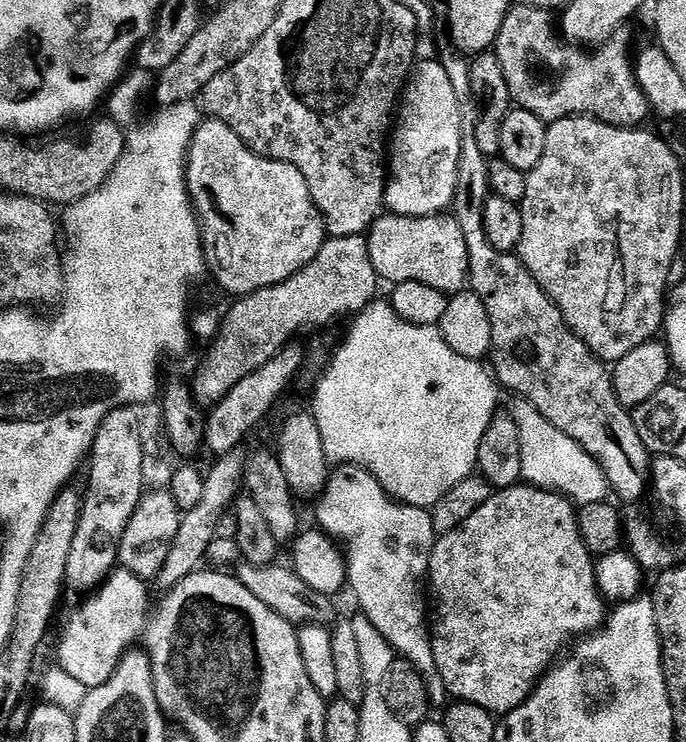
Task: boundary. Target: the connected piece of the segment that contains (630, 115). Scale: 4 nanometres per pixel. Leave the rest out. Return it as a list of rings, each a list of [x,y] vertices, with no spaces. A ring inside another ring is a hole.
[[[530,6],[509,7],[506,22],[498,34],[494,51],[498,62],[502,62],[502,74],[506,74],[506,86],[510,86],[513,101],[519,107],[530,110],[545,124],[553,124],[567,116],[594,116],[596,119],[613,124],[619,128],[631,128],[643,125],[643,120],[650,116],[648,100],[636,84],[636,75],[630,61],[630,52],[624,48],[600,46],[593,56],[582,56],[581,51],[565,46],[552,34],[553,13],[543,12]]]

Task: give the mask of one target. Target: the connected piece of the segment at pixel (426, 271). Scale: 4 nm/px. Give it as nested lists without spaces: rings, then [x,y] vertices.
[[[384,214],[372,223],[366,235],[370,250],[370,262],[374,262],[374,270],[381,281],[389,280],[389,285],[392,286],[402,282],[422,282],[425,286],[434,286],[434,290],[445,294],[465,291],[468,284],[466,234],[462,234],[462,226],[458,226],[455,215],[394,216]]]

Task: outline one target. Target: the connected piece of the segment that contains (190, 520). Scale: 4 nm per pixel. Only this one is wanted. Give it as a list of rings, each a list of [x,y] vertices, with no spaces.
[[[232,454],[221,455],[215,461],[217,464],[212,469],[207,469],[202,498],[199,500],[198,506],[194,506],[194,510],[181,515],[178,534],[174,534],[170,554],[166,554],[166,562],[163,563],[162,570],[158,570],[154,581],[155,587],[158,586],[161,590],[172,588],[205,563],[210,542],[216,539],[216,527],[220,517],[233,507],[242,486],[242,464],[239,459],[235,460],[235,458],[236,456]]]

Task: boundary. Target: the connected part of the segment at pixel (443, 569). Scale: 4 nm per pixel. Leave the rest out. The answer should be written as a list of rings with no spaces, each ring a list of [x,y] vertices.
[[[519,482],[512,488],[493,491],[489,500],[474,510],[474,514],[471,514],[470,518],[462,522],[456,529],[451,530],[450,533],[437,539],[430,558],[427,579],[427,583],[430,585],[430,604],[434,609],[434,615],[430,620],[430,635],[436,669],[438,674],[442,674],[444,689],[448,691],[449,697],[455,698],[457,701],[473,703],[474,706],[480,706],[492,713],[494,717],[503,718],[513,712],[517,706],[523,704],[534,687],[534,676],[532,680],[532,616],[540,616],[536,620],[536,636],[540,640],[546,639],[548,632],[552,636],[568,636],[571,632],[588,634],[603,625],[606,619],[606,604],[600,599],[600,592],[596,589],[594,557],[580,538],[580,531],[576,528],[576,514],[577,509],[561,497],[546,492],[542,488],[533,488],[527,482]]]

